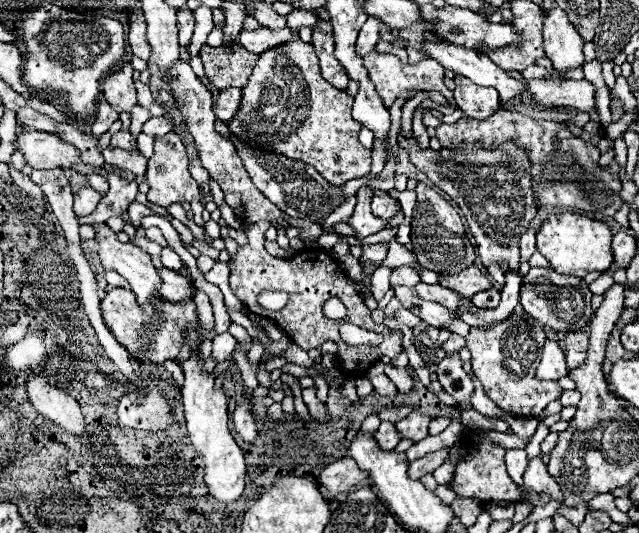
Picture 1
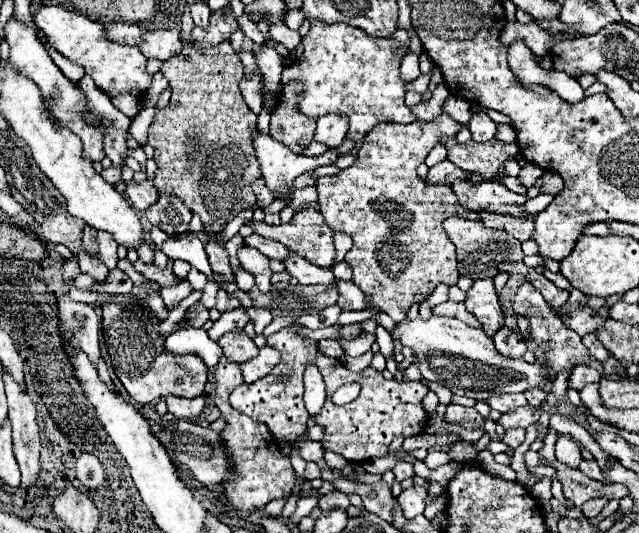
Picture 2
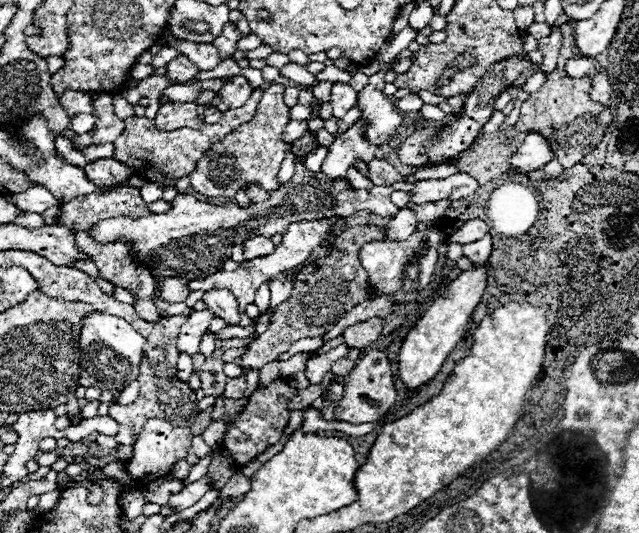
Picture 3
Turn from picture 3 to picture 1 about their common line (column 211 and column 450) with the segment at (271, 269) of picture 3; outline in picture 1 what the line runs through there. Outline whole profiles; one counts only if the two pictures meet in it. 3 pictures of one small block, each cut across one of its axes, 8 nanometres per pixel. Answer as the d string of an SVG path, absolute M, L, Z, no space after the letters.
M470 266L468 270L462 270L456 276L444 276L440 280L440 284L448 290L454 290L454 292L466 296L466 298L472 298L472 294L478 294L480 290L492 288L492 282L476 266Z

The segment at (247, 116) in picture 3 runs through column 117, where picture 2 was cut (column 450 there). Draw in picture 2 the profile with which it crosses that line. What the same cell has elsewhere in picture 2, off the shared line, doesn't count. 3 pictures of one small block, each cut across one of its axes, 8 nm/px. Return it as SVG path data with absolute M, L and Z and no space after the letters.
M454 138L448 142L442 142L448 148L448 160L460 166L462 170L482 174L486 178L498 176L498 170L504 168L508 156L518 154L516 144L504 144L500 140L488 140L488 142L474 142L468 140L464 144L458 144Z

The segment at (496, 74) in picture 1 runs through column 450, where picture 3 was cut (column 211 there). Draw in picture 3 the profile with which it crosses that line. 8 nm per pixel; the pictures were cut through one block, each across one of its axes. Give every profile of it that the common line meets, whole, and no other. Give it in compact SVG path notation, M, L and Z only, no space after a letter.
M160 40L160 44L162 46L178 46L180 54L184 54L200 70L212 70L222 62L222 56L214 48L214 44L194 44L194 42L186 42L186 40L174 40L174 42Z

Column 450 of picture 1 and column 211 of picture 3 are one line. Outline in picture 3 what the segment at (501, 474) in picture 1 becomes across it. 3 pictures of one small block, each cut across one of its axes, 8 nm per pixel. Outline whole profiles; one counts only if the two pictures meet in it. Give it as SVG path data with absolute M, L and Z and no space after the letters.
M204 476L204 478L196 480L196 482L190 482L182 492L170 496L168 504L170 504L172 508L178 508L178 510L190 508L190 506L194 506L210 488L212 488L212 480L210 480L208 476Z

